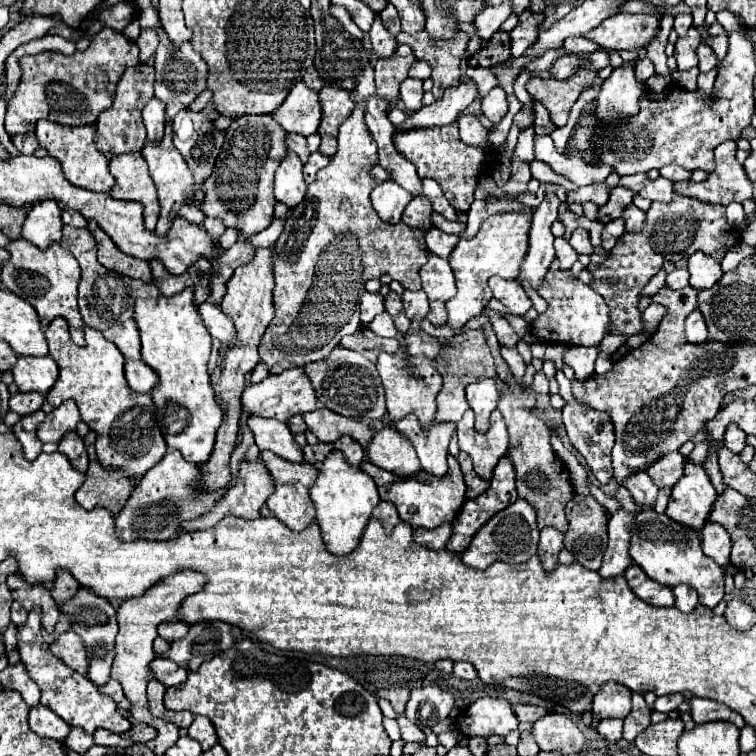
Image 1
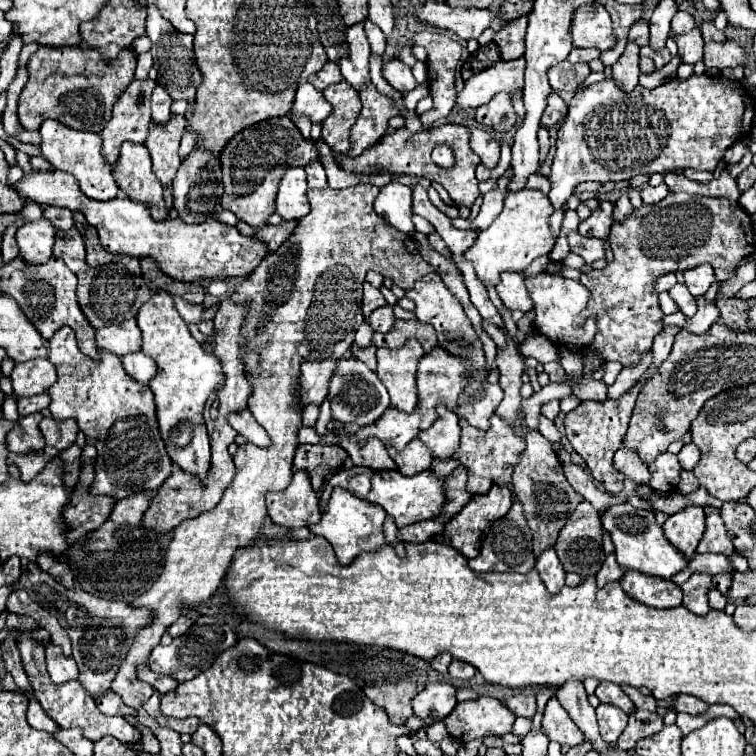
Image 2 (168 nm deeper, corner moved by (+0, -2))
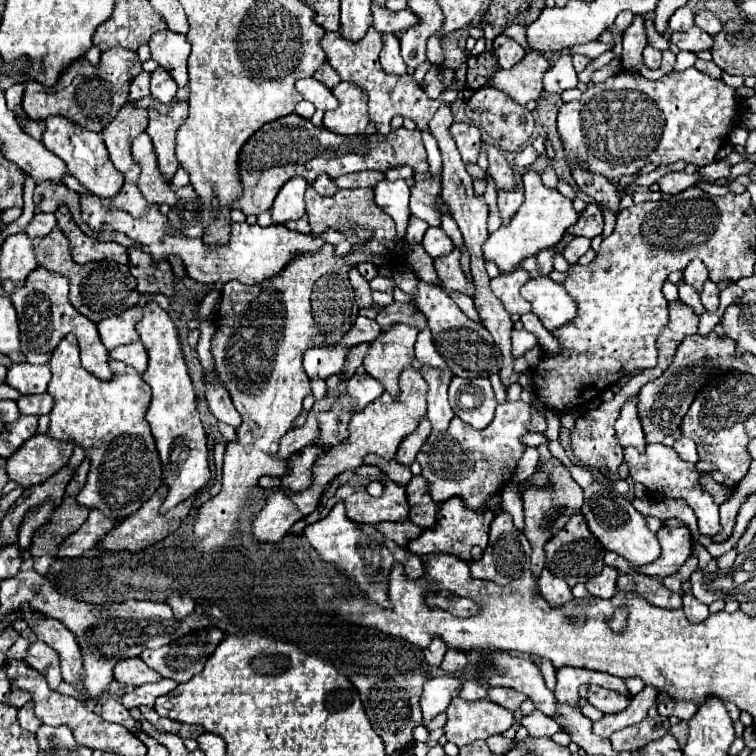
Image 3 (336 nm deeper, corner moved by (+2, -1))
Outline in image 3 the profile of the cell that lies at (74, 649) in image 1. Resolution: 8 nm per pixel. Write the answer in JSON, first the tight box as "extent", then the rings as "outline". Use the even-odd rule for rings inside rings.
{"extent":[23,641,61,689],"outline":[[[43,641],[33,643],[27,649],[27,655],[23,659],[31,669],[43,673],[43,677],[49,683],[49,689],[55,689],[61,683],[61,671],[59,671],[59,657],[53,649],[49,649]]]}

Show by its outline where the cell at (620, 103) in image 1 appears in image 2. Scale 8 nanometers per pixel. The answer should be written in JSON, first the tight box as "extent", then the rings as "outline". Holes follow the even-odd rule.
{"extent":[613,42,639,94],"outline":[[[629,42],[623,56],[613,64],[613,80],[621,86],[623,92],[631,94],[639,80],[639,46]]]}

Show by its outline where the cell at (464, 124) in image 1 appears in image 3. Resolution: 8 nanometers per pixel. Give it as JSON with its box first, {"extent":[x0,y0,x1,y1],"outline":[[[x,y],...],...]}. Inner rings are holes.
{"extent":[487,145,517,191],"outline":[[[487,145],[487,155],[489,155],[489,173],[491,173],[497,189],[505,189],[505,191],[515,189],[515,185],[517,185],[515,171],[513,171],[511,163],[503,157],[503,153],[497,147]]]}

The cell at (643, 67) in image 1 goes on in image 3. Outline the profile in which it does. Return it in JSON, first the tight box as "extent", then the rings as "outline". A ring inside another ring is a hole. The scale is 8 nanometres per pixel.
{"extent":[643,45,661,69],"outline":[[[647,45],[645,51],[643,51],[643,61],[645,61],[645,65],[649,69],[659,69],[659,65],[661,65],[661,51],[657,51],[651,45]]]}

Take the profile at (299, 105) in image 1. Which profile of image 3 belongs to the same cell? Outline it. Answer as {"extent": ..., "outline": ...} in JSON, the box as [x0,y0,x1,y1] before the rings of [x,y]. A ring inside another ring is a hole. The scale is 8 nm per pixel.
{"extent":[297,77,339,111],"outline":[[[309,77],[309,79],[299,79],[297,81],[297,91],[303,95],[303,99],[311,101],[317,109],[329,111],[329,109],[337,109],[339,101],[335,99],[335,95],[317,79]]]}

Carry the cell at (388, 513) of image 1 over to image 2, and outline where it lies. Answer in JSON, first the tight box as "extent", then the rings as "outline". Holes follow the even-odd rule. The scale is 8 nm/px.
{"extent":[383,518,405,556],"outline":[[[385,518],[383,532],[385,532],[385,542],[387,542],[389,546],[393,546],[399,556],[405,556],[405,546],[403,546],[403,542],[397,538],[397,526],[395,526],[395,522],[393,522],[391,518]]]}

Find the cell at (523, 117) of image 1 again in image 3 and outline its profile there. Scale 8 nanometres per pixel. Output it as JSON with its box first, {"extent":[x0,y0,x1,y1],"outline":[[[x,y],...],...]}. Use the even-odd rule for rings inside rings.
{"extent":[497,185,523,225],"outline":[[[517,185],[515,193],[497,193],[497,207],[499,207],[503,225],[507,225],[507,221],[511,221],[511,215],[517,213],[521,203],[523,203],[523,187],[519,187],[519,185]]]}

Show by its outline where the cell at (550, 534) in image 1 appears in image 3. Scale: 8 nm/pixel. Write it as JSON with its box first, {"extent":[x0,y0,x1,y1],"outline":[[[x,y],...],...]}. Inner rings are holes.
{"extent":[539,569,573,607],"outline":[[[543,569],[541,577],[539,577],[539,589],[541,589],[541,595],[547,603],[559,607],[559,605],[565,605],[573,599],[573,593],[571,589],[567,587],[567,583],[555,575],[551,575],[547,569]]]}

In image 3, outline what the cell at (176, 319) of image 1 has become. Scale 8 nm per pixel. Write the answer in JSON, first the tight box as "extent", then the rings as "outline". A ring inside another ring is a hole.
{"extent":[137,303,211,513],"outline":[[[147,303],[143,307],[143,319],[137,323],[137,333],[149,353],[149,365],[141,377],[153,391],[147,423],[155,437],[157,453],[163,465],[163,483],[169,487],[169,495],[161,505],[161,513],[167,513],[181,501],[197,495],[211,479],[207,435],[197,413],[193,383],[187,373],[179,335],[171,317],[157,303]]]}

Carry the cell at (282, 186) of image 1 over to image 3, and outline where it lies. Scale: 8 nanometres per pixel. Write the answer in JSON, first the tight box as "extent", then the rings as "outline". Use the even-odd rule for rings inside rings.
{"extent":[271,177,307,225],"outline":[[[293,177],[281,187],[271,207],[273,223],[283,225],[287,221],[299,219],[305,213],[305,201],[303,201],[305,189],[307,189],[307,181],[303,177]]]}

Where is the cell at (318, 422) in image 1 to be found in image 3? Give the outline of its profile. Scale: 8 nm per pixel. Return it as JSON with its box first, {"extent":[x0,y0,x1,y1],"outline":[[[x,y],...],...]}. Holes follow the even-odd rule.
{"extent":[365,455,411,485],"outline":[[[367,455],[365,457],[365,463],[367,465],[375,465],[375,467],[379,467],[391,481],[395,481],[397,485],[407,485],[409,481],[411,481],[411,471],[409,471],[409,467],[405,467],[405,465],[399,465],[399,461],[383,461],[383,457],[379,459],[377,455]]]}

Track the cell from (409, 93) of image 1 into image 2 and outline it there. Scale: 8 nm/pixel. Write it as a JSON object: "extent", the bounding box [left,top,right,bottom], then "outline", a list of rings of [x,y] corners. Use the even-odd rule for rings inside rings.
{"extent":[383,60,417,94],"outline":[[[391,60],[385,68],[383,68],[383,78],[401,94],[407,94],[411,90],[417,88],[417,82],[413,78],[413,72],[409,66],[401,64],[399,60]]]}

